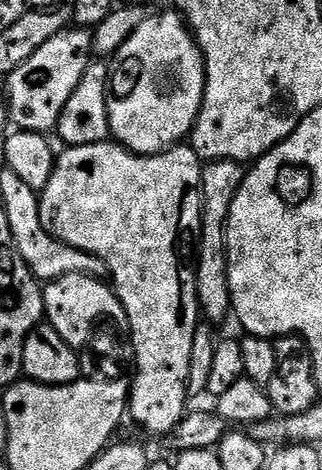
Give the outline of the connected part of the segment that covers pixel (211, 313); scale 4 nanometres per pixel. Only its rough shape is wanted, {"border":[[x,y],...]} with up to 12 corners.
{"border":[[245,166],[200,170],[202,220],[196,294],[208,323],[232,313],[228,212]]}

